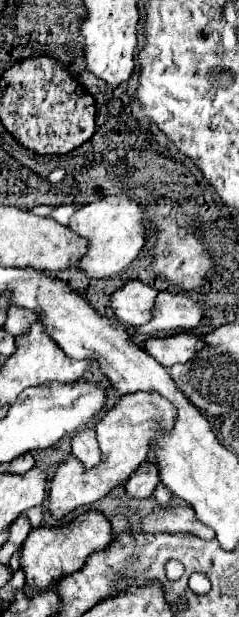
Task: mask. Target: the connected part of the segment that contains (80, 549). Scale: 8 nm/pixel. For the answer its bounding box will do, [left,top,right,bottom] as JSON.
[21,510,111,594]

